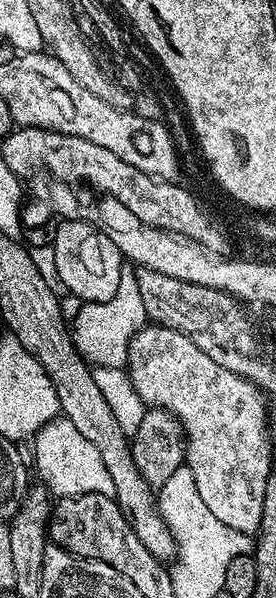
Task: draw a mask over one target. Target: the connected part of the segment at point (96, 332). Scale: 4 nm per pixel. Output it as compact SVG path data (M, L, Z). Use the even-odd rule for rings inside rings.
M121 264L119 285L114 297L108 302L83 302L75 319L72 319L70 330L75 347L95 368L125 368L129 345L137 332L147 324L148 318L142 302L142 293L139 292L136 272L131 264Z

